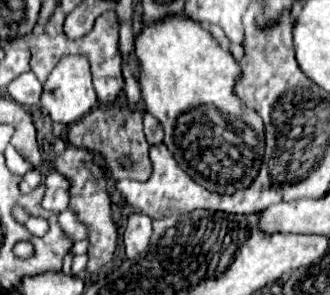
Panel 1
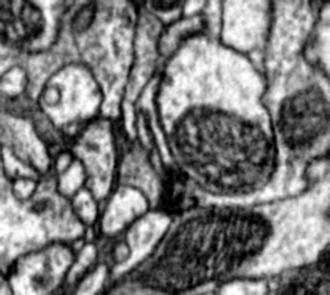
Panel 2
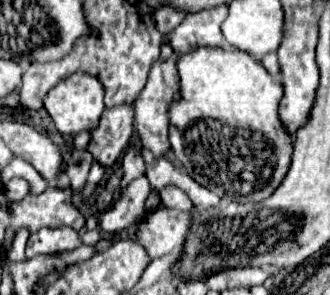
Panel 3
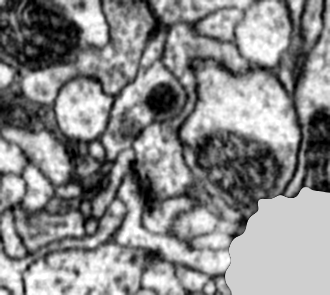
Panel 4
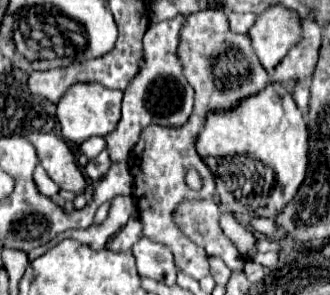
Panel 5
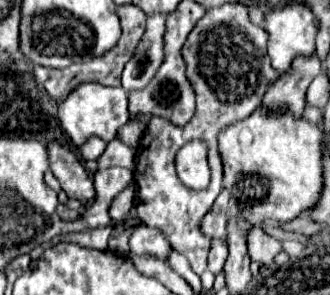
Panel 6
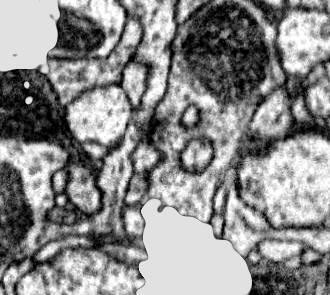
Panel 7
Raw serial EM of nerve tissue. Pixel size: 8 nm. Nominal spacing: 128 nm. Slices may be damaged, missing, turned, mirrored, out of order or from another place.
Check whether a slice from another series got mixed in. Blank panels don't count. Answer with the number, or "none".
none

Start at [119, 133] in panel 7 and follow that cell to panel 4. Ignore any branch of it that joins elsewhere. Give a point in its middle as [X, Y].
[83, 111]

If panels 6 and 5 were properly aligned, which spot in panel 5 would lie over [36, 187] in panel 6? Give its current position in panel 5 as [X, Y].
[36, 187]

